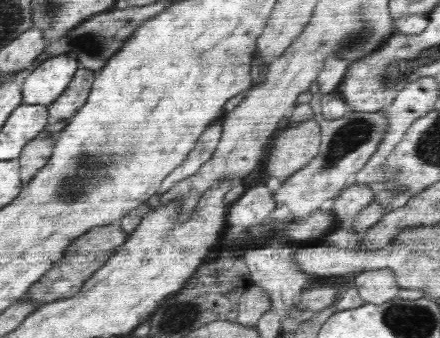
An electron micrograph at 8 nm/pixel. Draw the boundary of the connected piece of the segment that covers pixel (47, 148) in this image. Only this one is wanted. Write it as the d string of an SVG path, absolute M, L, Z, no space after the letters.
M43 130L22 150L18 159L22 171L23 186L27 186L35 174L38 174L39 170L48 164L57 138L59 138L59 134L55 136L53 133Z

